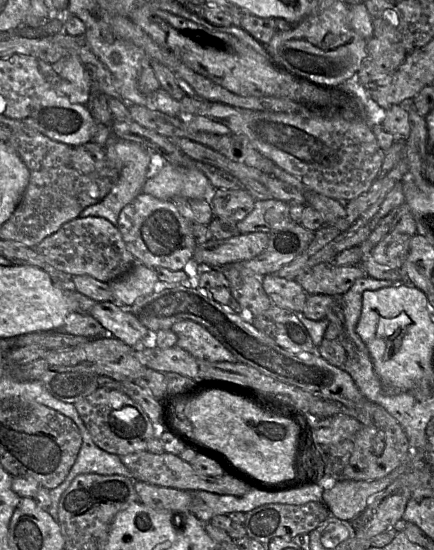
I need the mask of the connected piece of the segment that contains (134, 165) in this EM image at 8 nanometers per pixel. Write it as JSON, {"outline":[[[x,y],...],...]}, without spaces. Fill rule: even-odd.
{"outline":[[[115,140],[115,146],[123,165],[119,179],[102,200],[86,207],[80,217],[101,217],[117,225],[121,210],[143,193],[154,152],[145,146],[126,140]]]}

